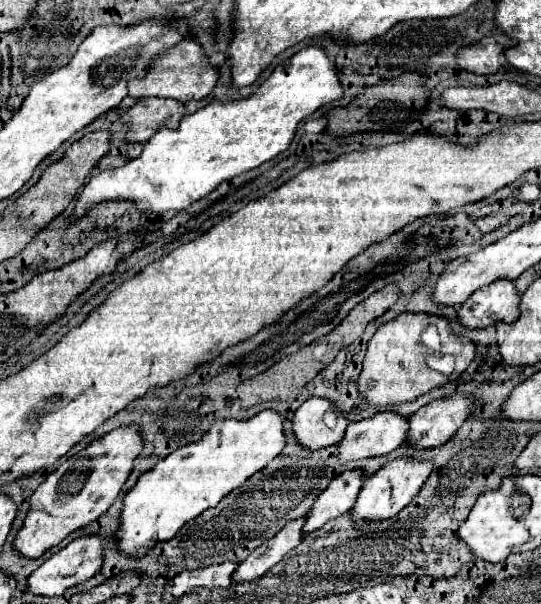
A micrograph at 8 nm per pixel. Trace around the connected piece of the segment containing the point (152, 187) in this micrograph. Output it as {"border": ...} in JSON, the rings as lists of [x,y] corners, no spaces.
{"border":[[[315,46],[299,50],[295,56],[287,58],[281,66],[273,70],[273,74],[249,96],[249,98],[239,98],[239,100],[229,100],[229,102],[209,102],[195,114],[189,114],[181,120],[177,130],[161,128],[143,148],[139,158],[133,158],[125,162],[119,168],[105,170],[89,180],[89,184],[83,188],[73,220],[81,218],[91,206],[107,200],[129,200],[133,202],[141,212],[145,210],[155,210],[155,212],[175,212],[183,210],[195,200],[205,198],[211,190],[215,190],[223,180],[229,180],[237,174],[243,174],[251,168],[261,166],[263,162],[275,158],[279,152],[287,150],[297,126],[303,118],[313,114],[317,108],[343,98],[343,86],[339,82],[339,70],[337,64],[321,50]]]}

